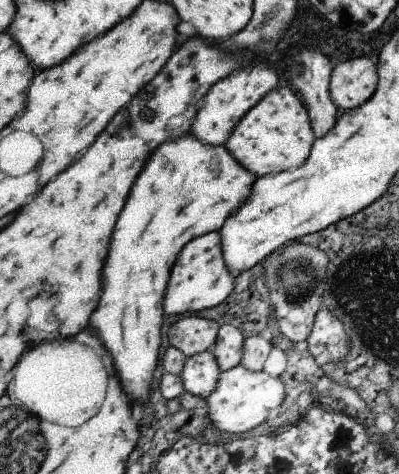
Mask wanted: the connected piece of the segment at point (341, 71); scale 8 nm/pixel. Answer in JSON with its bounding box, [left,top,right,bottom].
[329,56,375,110]

